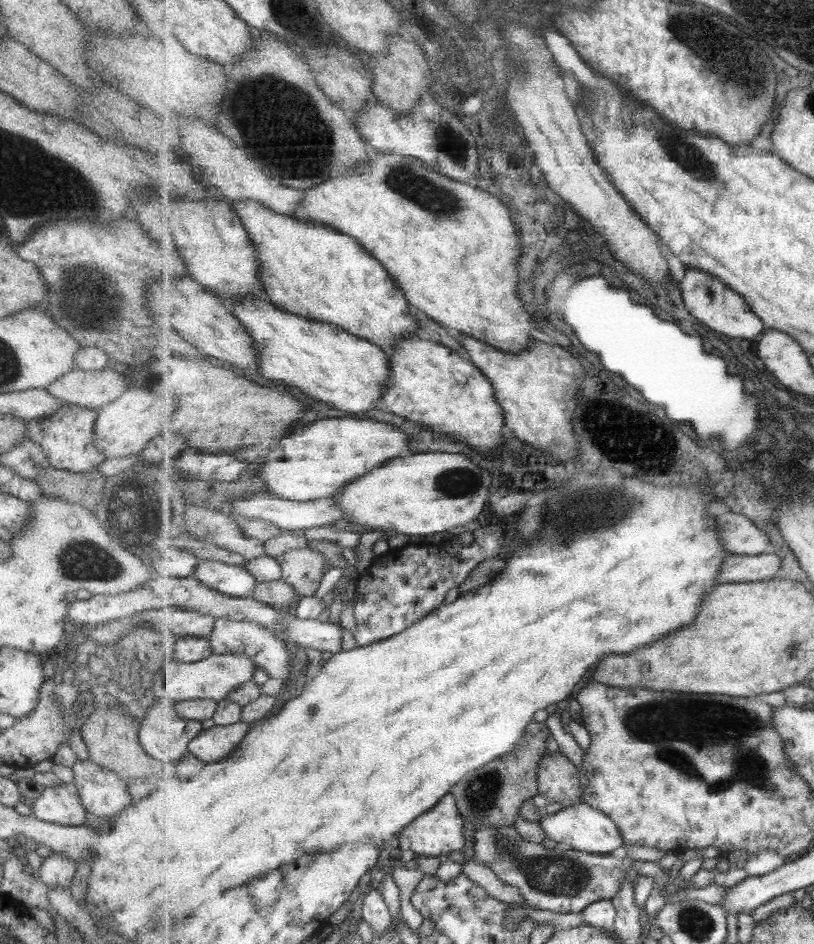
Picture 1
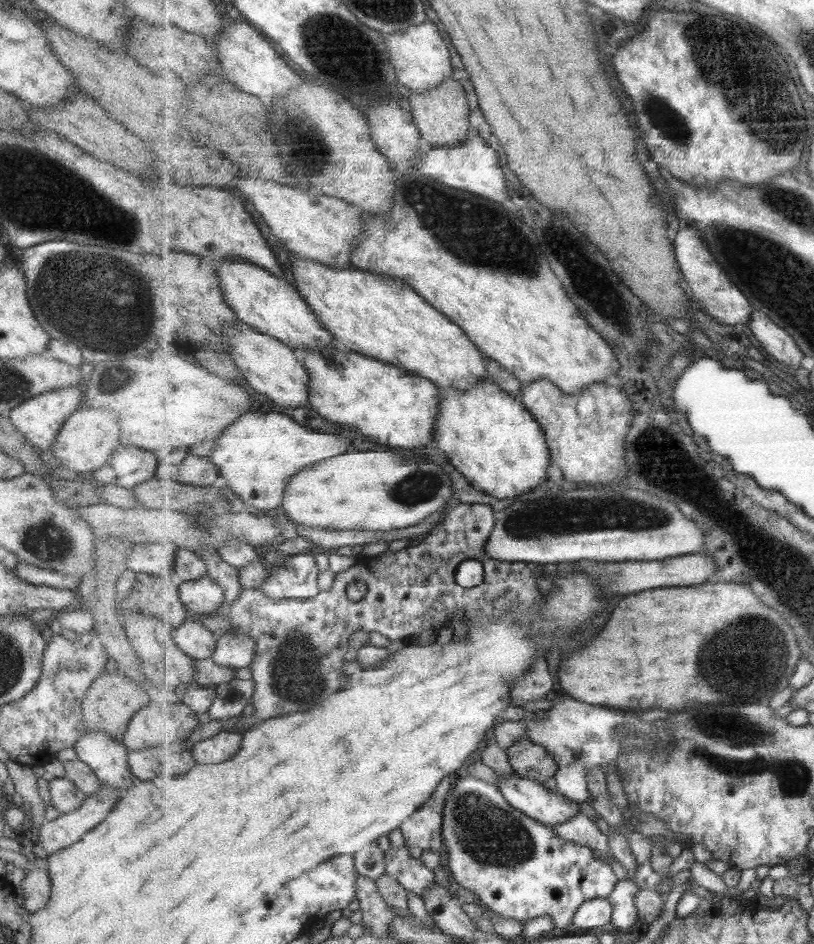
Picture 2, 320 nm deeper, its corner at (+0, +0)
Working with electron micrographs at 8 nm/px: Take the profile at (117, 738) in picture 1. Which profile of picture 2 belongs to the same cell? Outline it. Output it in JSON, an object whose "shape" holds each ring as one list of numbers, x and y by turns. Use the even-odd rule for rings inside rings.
{"shape":[[103,671,87,687,81,703,81,716,86,724,87,731,105,731,110,737,121,743,126,724,130,716,151,702,153,695,138,685,135,681,117,673]]}

